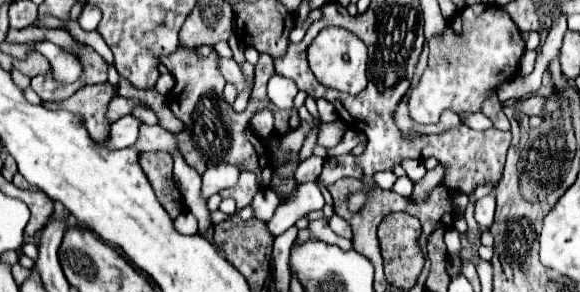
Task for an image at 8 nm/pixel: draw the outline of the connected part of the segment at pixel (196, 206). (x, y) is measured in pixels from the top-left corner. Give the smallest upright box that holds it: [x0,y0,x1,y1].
[172,151,213,233]

